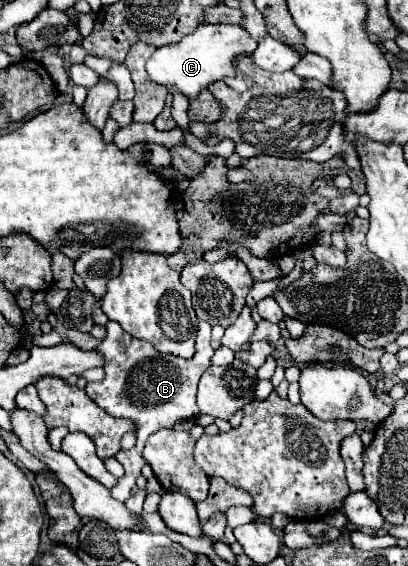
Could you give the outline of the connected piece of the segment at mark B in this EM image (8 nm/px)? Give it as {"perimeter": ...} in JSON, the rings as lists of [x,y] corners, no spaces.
{"perimeter":[[[108,321],[106,329],[108,329],[108,335],[102,339],[100,347],[96,349],[106,359],[106,365],[104,365],[106,379],[100,383],[88,383],[86,393],[106,413],[116,415],[116,417],[128,417],[138,423],[138,439],[136,439],[138,445],[130,451],[116,453],[116,459],[124,465],[126,473],[122,479],[118,479],[118,483],[114,485],[114,489],[110,489],[110,493],[116,501],[124,503],[130,497],[130,489],[134,487],[136,477],[146,465],[146,459],[142,457],[146,439],[158,429],[174,427],[174,423],[180,419],[192,419],[200,415],[200,409],[196,405],[196,387],[202,373],[210,367],[210,359],[214,351],[210,347],[210,325],[206,321],[198,324],[196,355],[192,359],[178,359],[172,355],[164,355],[156,351],[148,341],[128,335],[114,321]]]}

